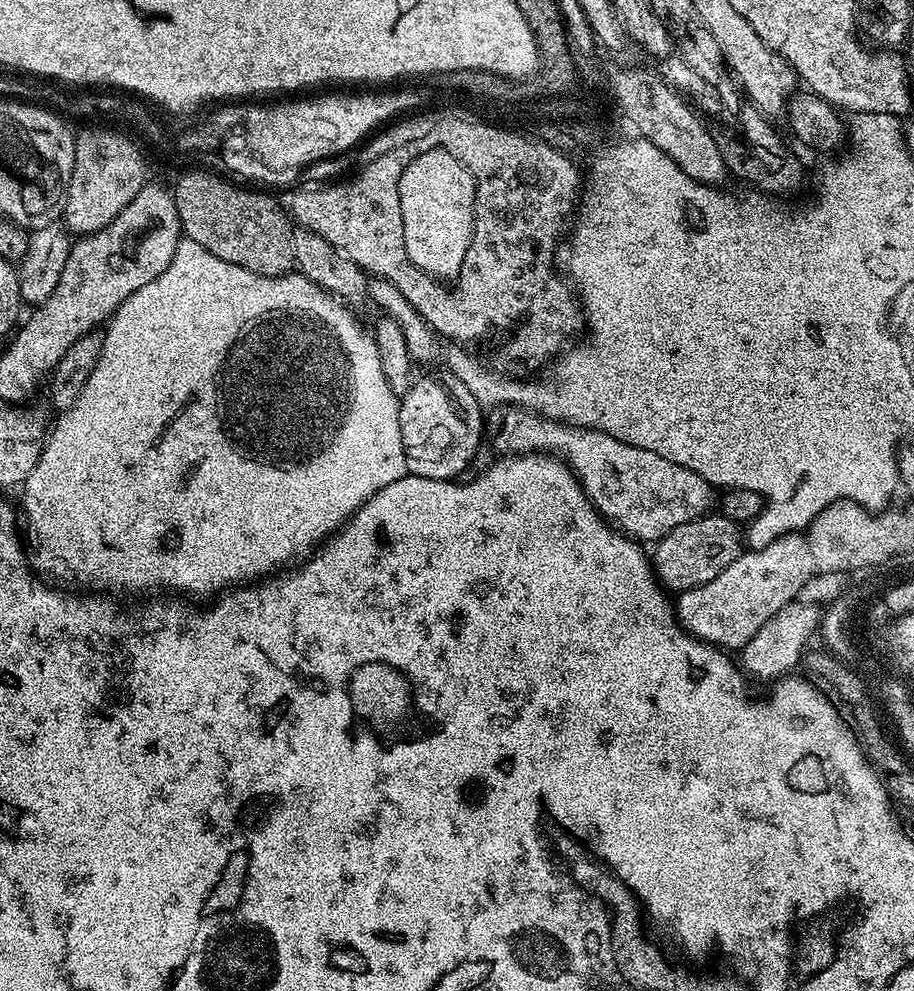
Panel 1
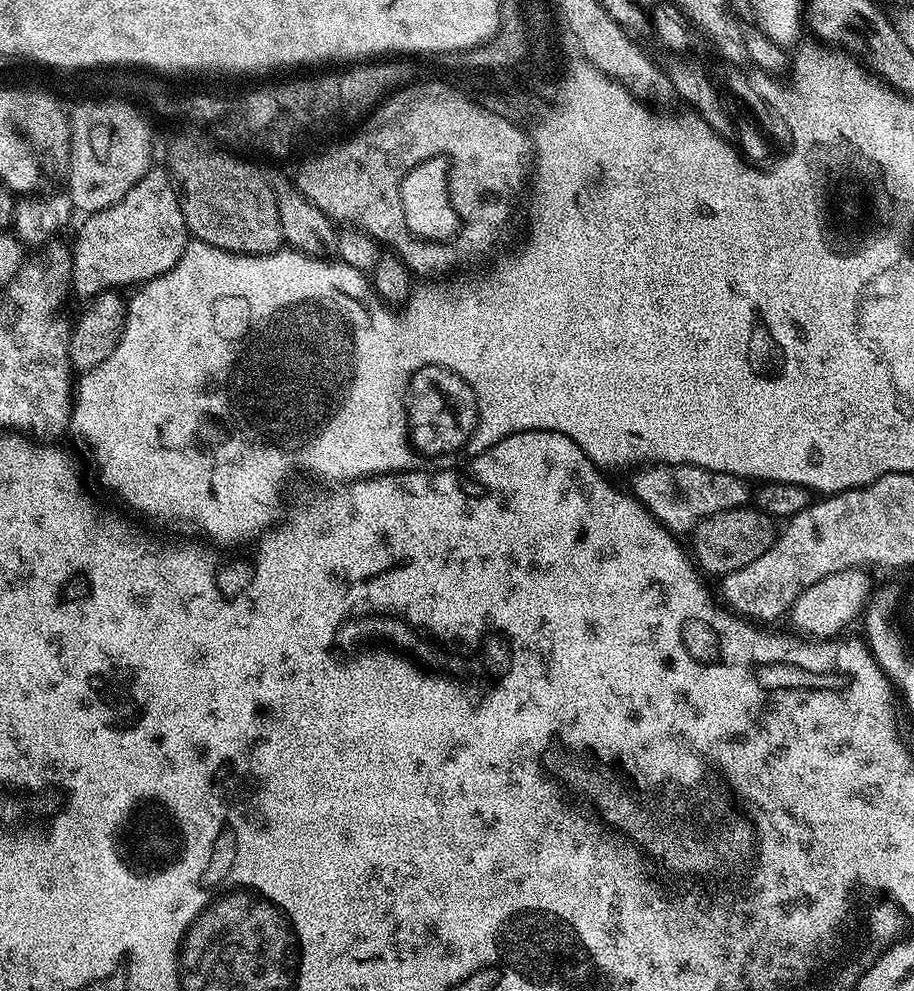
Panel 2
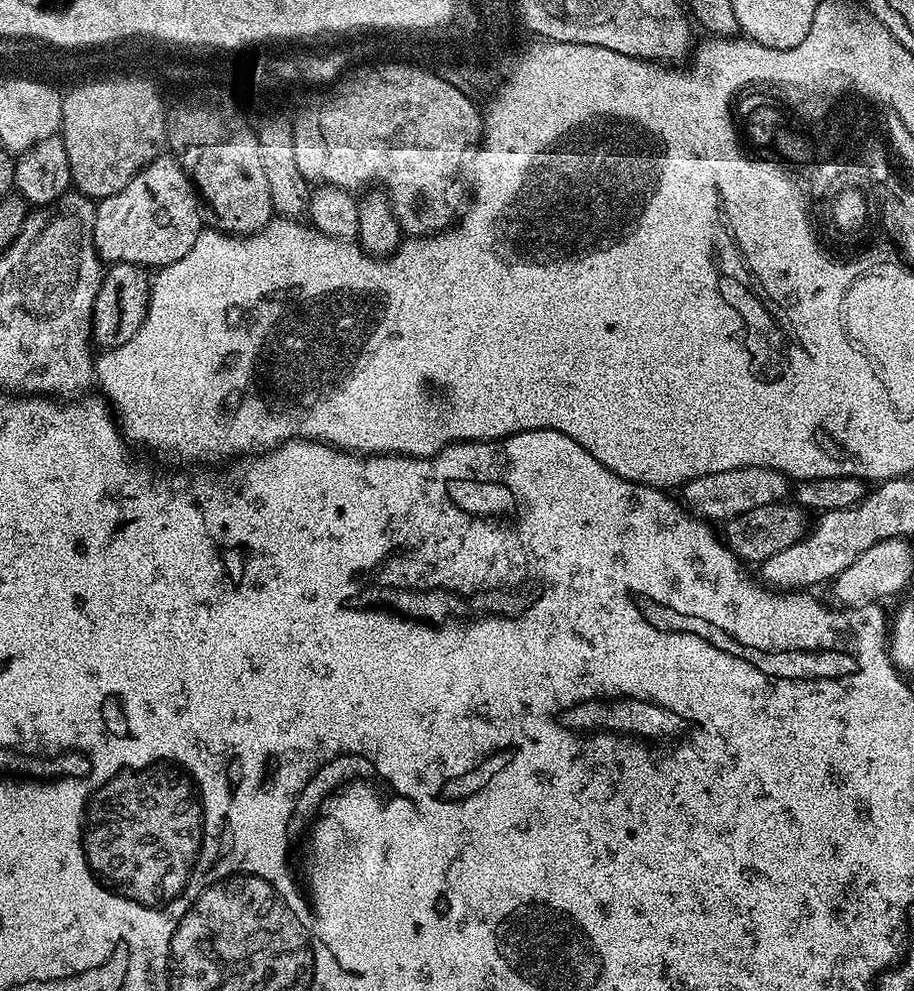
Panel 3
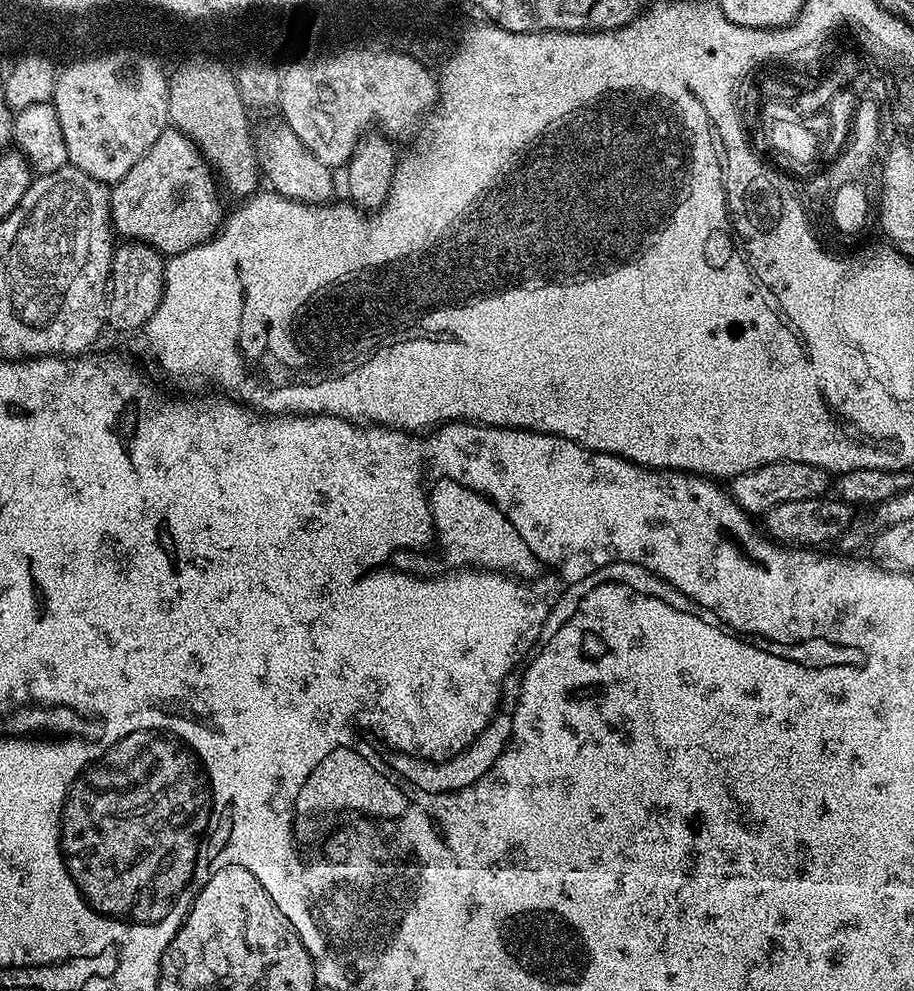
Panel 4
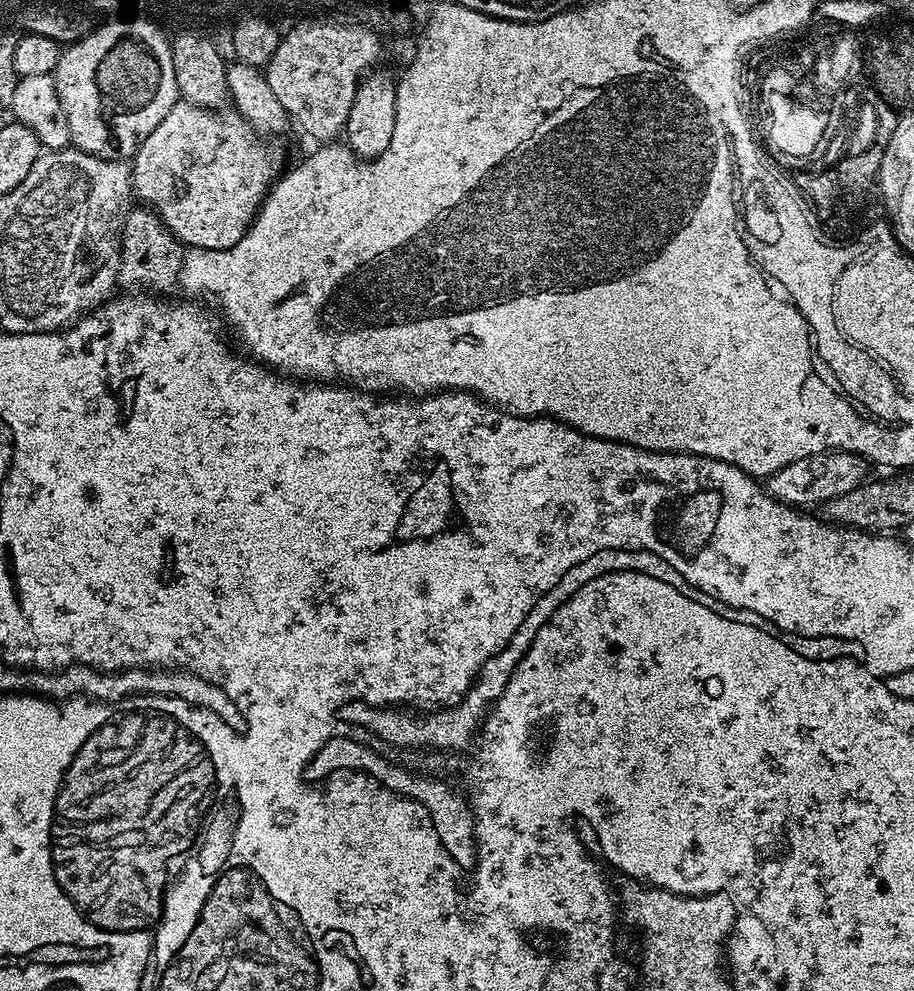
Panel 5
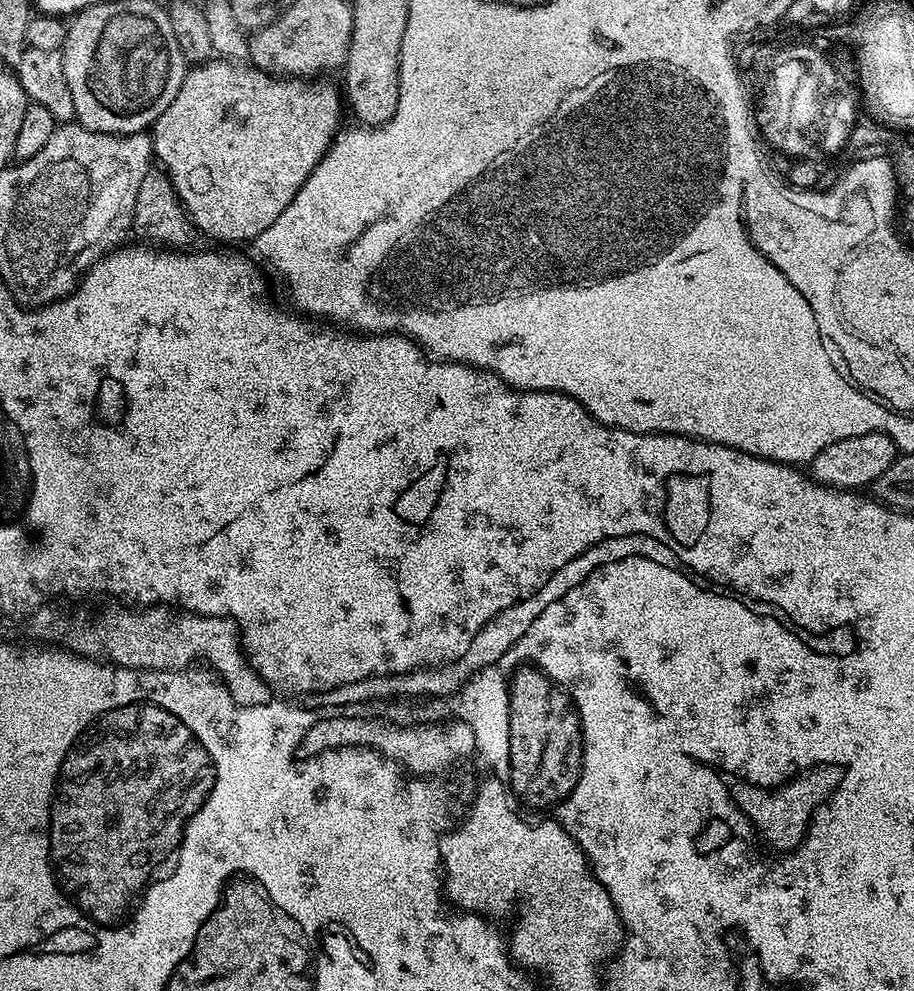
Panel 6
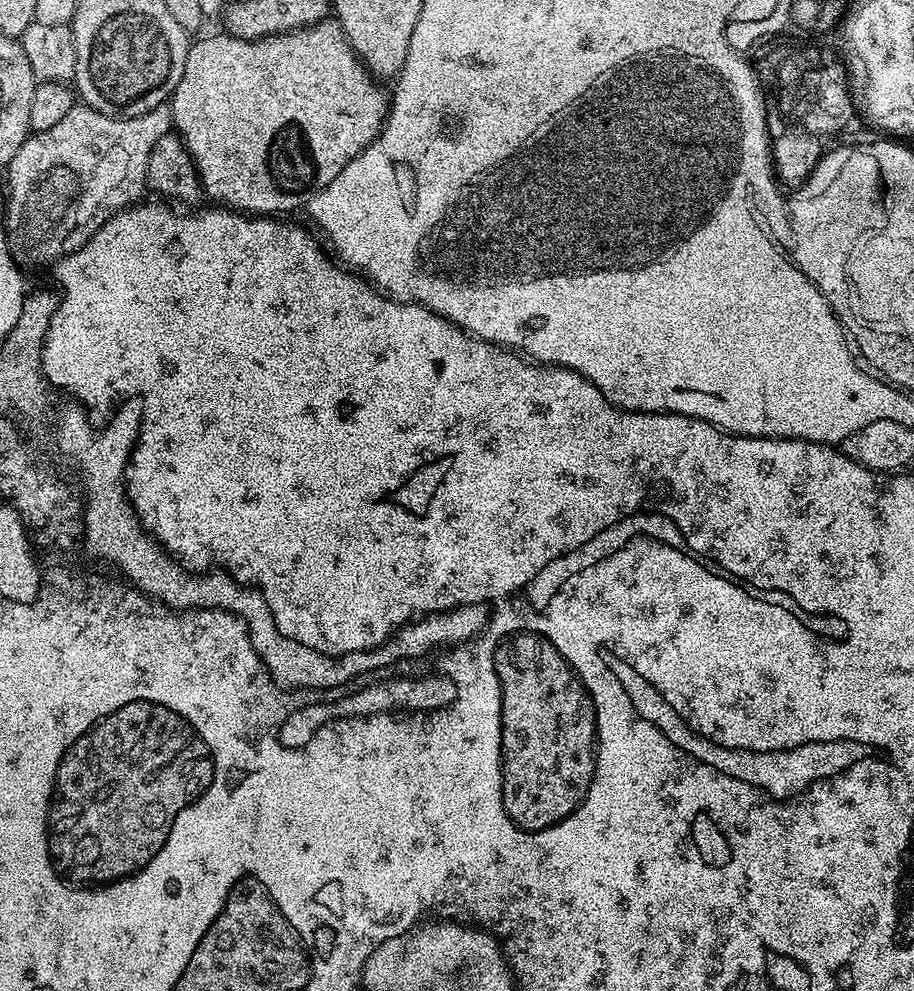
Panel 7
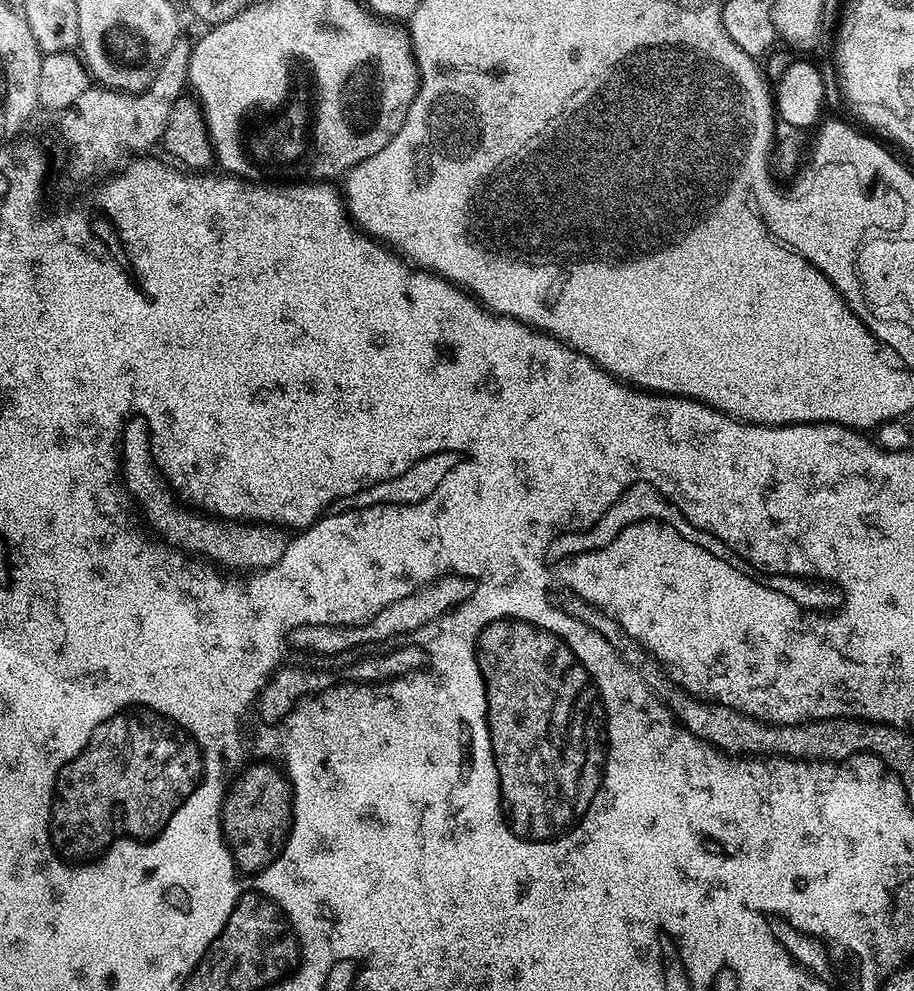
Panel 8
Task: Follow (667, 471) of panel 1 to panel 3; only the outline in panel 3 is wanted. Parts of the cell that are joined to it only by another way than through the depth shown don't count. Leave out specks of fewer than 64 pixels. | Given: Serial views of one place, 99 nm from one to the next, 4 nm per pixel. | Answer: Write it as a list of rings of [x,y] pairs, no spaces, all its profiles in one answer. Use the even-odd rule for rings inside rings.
[[[746,466],[738,470],[722,470],[718,474],[706,474],[683,485],[682,500],[697,517],[709,522],[727,522],[736,516],[746,514],[758,506],[781,503],[789,495],[790,480],[784,473],[773,468]]]

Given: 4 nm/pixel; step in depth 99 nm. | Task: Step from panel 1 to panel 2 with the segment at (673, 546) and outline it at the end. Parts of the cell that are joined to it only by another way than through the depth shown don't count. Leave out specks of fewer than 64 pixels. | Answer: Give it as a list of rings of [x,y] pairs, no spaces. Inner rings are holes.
[[[745,506],[719,512],[701,520],[690,533],[690,555],[705,577],[723,578],[742,566],[750,566],[754,558],[766,554],[778,535],[778,524],[771,516],[760,512],[755,506]]]

